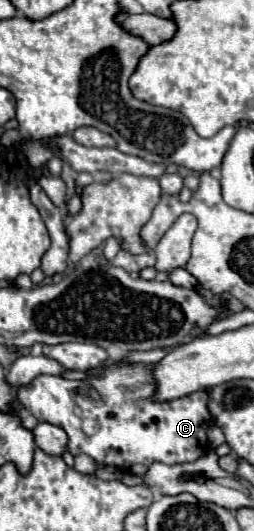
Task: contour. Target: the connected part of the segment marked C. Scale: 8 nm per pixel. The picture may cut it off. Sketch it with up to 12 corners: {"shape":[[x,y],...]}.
{"shape":[[143,365],[17,389],[73,455],[143,475],[205,453],[207,393],[155,405]]}

